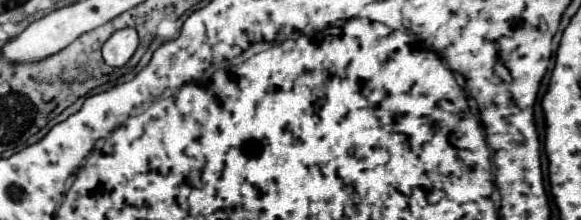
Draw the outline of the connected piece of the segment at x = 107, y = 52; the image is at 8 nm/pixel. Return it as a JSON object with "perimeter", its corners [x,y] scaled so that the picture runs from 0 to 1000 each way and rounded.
{"perimeter":[[[207,132],[200,141],[176,214],[176,259],[189,305],[210,305],[224,277],[238,214],[238,150],[234,132]]]}

